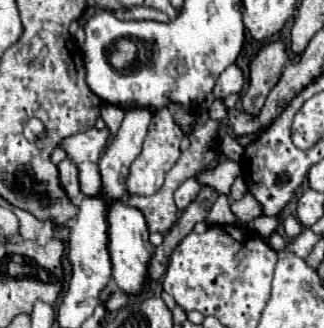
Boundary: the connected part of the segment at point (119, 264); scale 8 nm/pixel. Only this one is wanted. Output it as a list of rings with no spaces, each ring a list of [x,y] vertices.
[[[107,200],[107,224],[109,224],[109,256],[113,268],[115,284],[127,294],[139,294],[147,282],[147,264],[153,254],[153,246],[149,244],[149,230],[139,208],[123,204],[123,200]]]

